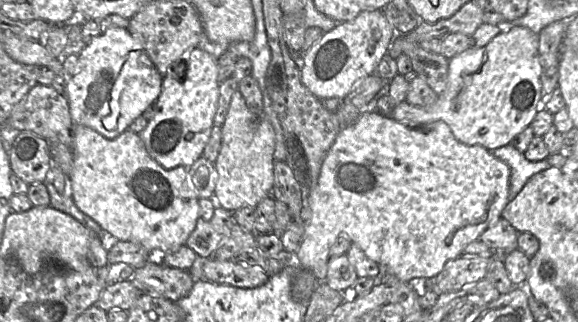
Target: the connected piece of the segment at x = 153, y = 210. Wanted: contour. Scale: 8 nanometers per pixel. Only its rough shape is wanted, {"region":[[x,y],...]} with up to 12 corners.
{"region":[[74,125],[73,201],[166,254],[200,218],[188,168]]}

